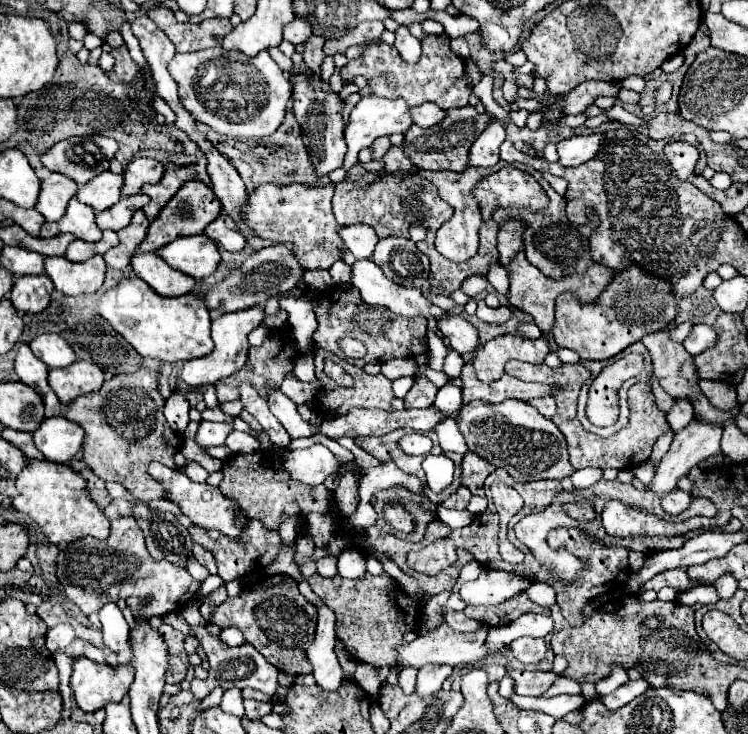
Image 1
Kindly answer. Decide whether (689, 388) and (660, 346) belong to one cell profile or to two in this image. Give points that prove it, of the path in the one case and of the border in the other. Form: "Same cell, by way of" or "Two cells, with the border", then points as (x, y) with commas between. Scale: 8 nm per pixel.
Same cell, by way of (671, 367)

